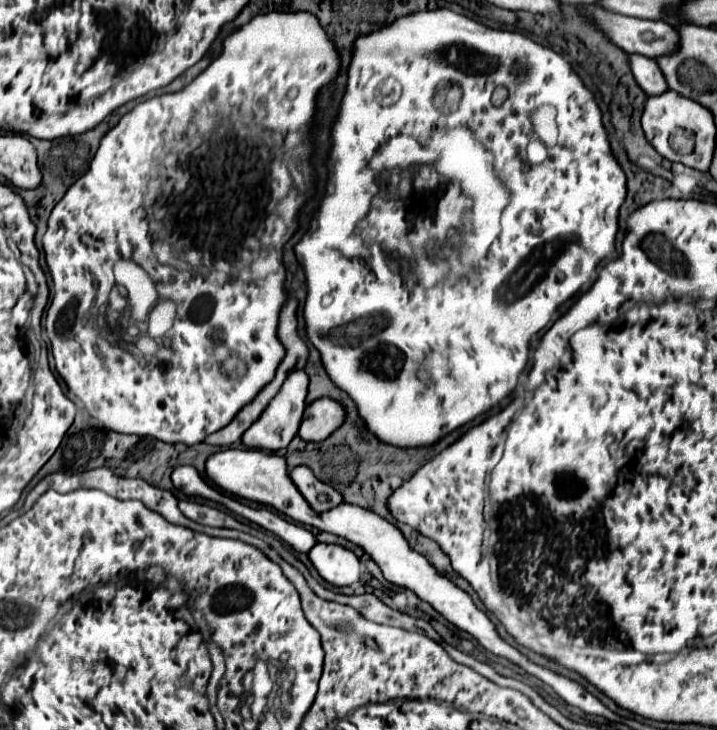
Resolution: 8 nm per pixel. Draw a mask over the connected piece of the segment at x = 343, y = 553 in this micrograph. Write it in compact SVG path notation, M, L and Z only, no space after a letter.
M317 542L309 552L309 560L319 576L333 586L349 586L359 580L361 564L357 556L339 544Z

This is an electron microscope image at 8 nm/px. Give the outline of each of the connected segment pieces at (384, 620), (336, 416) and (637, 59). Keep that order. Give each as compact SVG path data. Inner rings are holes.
M313 576L307 580L311 590L325 598L325 600L333 600L333 602L339 602L339 604L347 604L347 606L353 606L355 610L359 610L367 620L371 622L379 622L379 624L387 624L387 626L397 626L397 628L403 628L403 630L411 630L411 632L423 632L425 636L433 638L435 642L443 640L429 622L421 620L421 618L413 618L405 612L399 612L399 610L393 610L389 608L387 604L383 604L375 594L353 594L353 596L347 596L347 594L339 594L339 592L333 592L329 588L325 588L321 582L317 582Z
M319 398L305 408L297 434L307 442L321 442L341 426L343 418L345 412L341 404L331 398Z
M631 54L631 72L637 84L647 92L647 96L657 96L667 90L667 82L655 60L647 60L647 56Z

